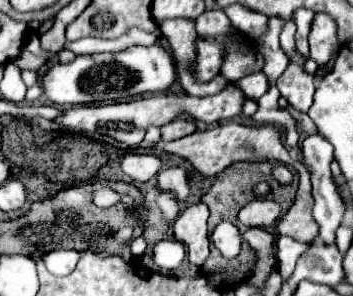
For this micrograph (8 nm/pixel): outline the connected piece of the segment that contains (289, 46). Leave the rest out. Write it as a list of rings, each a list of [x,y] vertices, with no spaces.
[[[288,21],[280,33],[280,45],[282,45],[282,51],[286,53],[286,57],[290,59],[290,63],[298,63],[298,65],[304,65],[306,63],[306,57],[298,53],[296,49],[296,41],[294,41],[294,33],[296,33],[296,25],[292,21]]]

